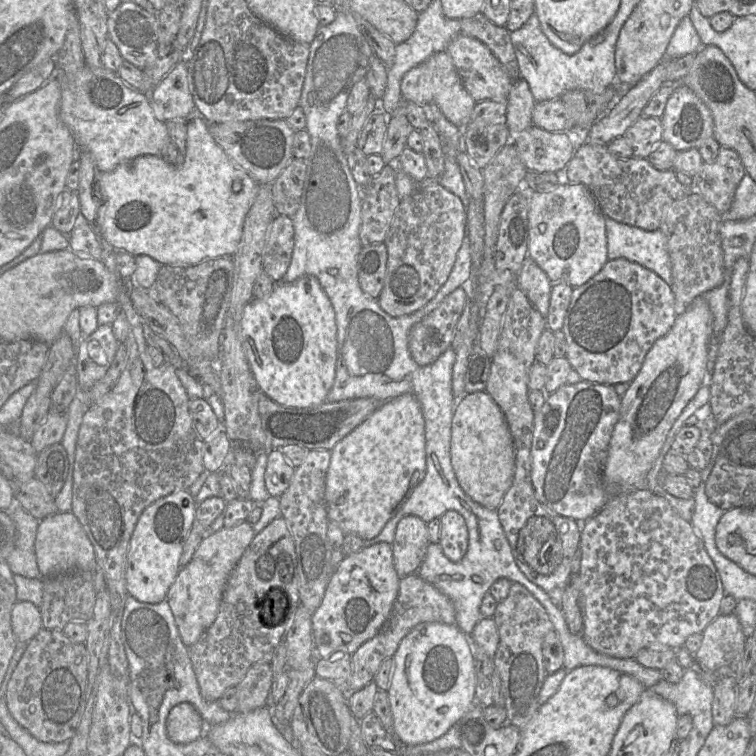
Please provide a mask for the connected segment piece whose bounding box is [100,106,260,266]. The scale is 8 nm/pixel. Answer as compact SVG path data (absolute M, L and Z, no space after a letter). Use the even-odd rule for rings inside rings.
M196 106L194 114L186 120L186 128L186 152L181 165L173 166L165 162L160 155L148 154L123 162L113 170L101 174L101 191L105 201L105 213L101 233L116 251L126 251L133 256L148 255L158 261L161 265L171 266L192 266L199 264L204 260L220 257L233 257L236 253L242 238L245 217L255 201L260 185L254 181L245 170L238 167L215 142L208 130L207 121L201 117ZM234 181L240 181L242 185L242 188L238 193L233 192L232 185Z

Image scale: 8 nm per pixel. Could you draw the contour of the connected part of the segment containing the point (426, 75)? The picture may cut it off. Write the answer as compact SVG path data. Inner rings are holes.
M446 51L433 54L409 70L401 81L401 95L404 102L413 102L422 106L437 105L443 115L459 128L469 123L476 104L463 86L452 58Z

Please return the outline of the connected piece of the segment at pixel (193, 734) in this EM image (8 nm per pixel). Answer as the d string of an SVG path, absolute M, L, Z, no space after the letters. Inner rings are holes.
M190 703L174 706L166 720L166 731L169 739L177 744L195 741L206 732L207 724Z

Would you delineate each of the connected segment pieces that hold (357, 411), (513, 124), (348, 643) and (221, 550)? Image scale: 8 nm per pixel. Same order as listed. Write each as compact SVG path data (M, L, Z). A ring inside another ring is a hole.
M258 389L258 411L262 427L269 437L269 449L280 449L294 444L309 450L329 450L351 433L358 425L374 413L380 402L374 398L364 397L341 400L338 402L325 401L319 406L310 408L284 407L271 400Z
M520 78L513 82L508 96L505 122L513 134L519 134L531 125L535 99L527 81Z
M380 542L365 545L358 552L346 555L333 572L322 602L312 615L313 645L319 650L321 658L328 658L336 650L353 654L363 643L374 637L391 613L400 581L393 563L392 544Z
M247 520L231 528L223 527L217 532L207 533L190 562L178 572L168 590L166 601L186 647L196 643L215 621L227 581L255 535L253 525Z

